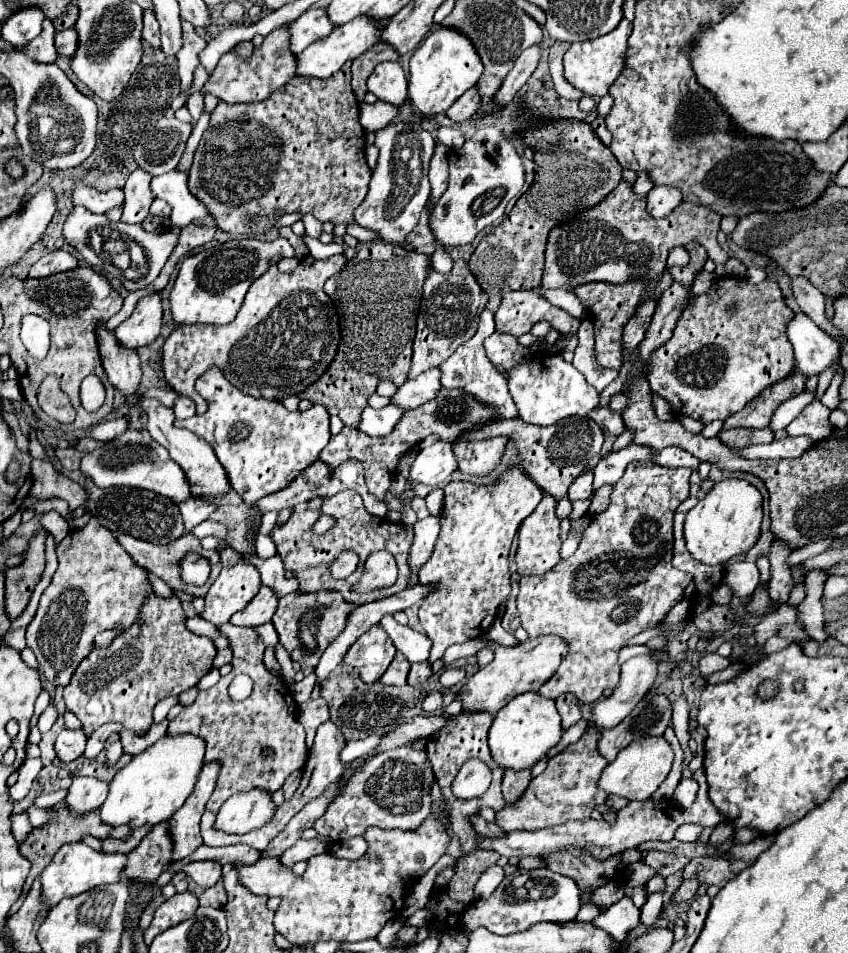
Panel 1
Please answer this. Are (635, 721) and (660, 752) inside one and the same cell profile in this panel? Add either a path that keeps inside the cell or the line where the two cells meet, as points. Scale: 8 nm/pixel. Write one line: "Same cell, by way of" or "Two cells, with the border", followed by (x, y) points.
Two cells, with the border (607, 764), (614, 762), (620, 750), (627, 748), (636, 740), (645, 737), (663, 737)

